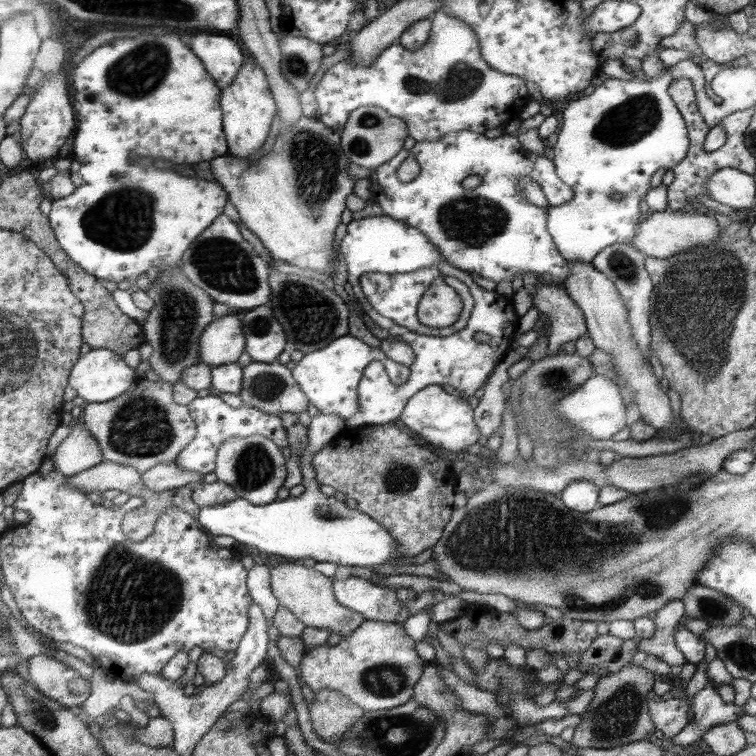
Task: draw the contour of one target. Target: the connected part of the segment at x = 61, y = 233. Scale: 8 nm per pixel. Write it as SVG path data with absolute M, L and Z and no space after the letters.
M134 160L128 168L122 166L124 172L108 172L108 168L106 172L100 172L94 164L86 164L84 172L90 172L90 182L80 186L72 196L53 201L50 218L62 248L72 260L103 281L129 280L134 284L151 266L161 269L179 266L182 254L224 212L228 200L228 193L216 180L200 180L192 172L176 174L154 166L134 166L134 162L142 164L140 160Z

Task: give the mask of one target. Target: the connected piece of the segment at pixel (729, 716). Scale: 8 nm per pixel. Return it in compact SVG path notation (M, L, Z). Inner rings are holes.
M712 685L698 692L693 700L693 722L678 736L672 737L672 744L686 748L701 744L701 738L706 731L730 722L748 723L748 718L742 706L722 701L722 697Z

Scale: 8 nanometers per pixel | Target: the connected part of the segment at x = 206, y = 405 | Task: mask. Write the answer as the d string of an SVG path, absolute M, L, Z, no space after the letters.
M214 392L204 397L196 397L187 407L191 408L194 420L197 421L197 436L175 460L175 463L182 470L191 470L204 475L214 472L219 447L229 438L260 435L269 438L280 448L289 446L289 432L285 429L283 420L279 415L266 414L253 406L244 404L234 407L226 404L223 398Z

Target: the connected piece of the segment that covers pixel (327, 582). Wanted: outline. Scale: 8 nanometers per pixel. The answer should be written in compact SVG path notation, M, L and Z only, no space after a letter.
M301 561L271 568L271 590L279 605L289 609L298 621L312 627L339 634L343 638L351 636L366 618L341 605L333 592L333 580L313 568L306 568Z

